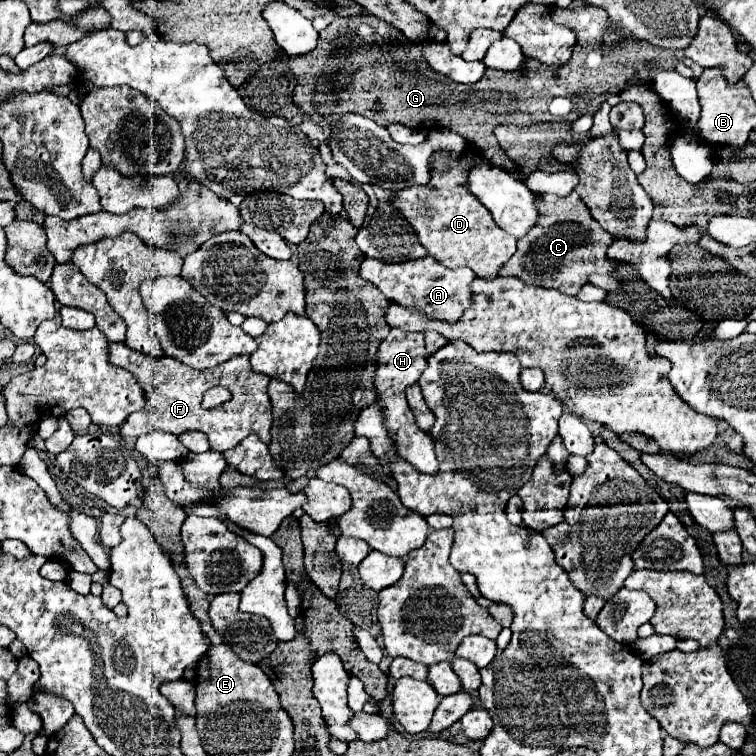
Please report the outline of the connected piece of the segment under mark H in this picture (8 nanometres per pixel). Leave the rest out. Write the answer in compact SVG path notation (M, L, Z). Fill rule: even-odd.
M390 329L388 337L380 343L376 353L378 373L376 373L376 389L378 389L378 405L384 409L386 423L390 429L390 437L396 445L400 457L412 463L422 473L436 473L438 461L434 457L434 445L426 433L416 427L416 419L412 409L406 403L406 387L416 383L426 367L426 349L424 349L424 333L408 333L400 329Z

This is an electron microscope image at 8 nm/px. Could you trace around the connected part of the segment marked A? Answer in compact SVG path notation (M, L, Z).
M430 255L404 263L382 263L378 259L364 259L360 265L360 277L374 283L388 301L400 303L402 307L416 307L418 311L424 311L424 315L446 323L456 323L456 319L460 319L460 315L472 305L470 285L472 279L476 279L474 271L470 271L468 267L448 269Z

